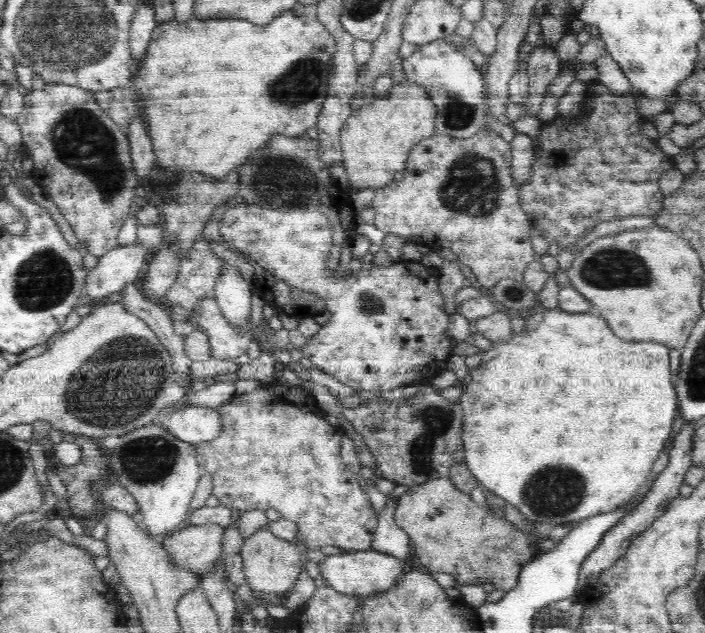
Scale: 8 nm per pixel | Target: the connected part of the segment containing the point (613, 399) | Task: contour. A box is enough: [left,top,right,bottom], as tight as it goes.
[458,309,678,526]

